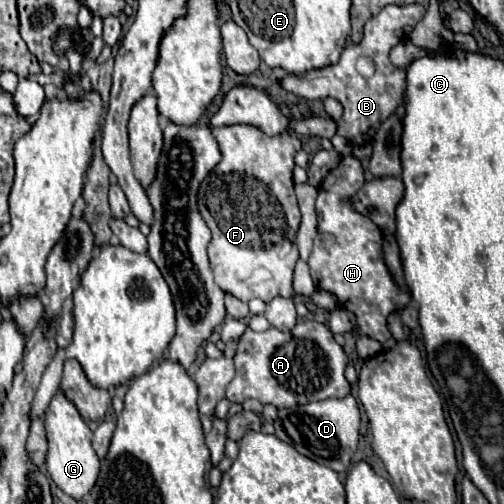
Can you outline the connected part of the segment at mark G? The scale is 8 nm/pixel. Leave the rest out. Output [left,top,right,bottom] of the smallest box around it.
[44,392,100,500]

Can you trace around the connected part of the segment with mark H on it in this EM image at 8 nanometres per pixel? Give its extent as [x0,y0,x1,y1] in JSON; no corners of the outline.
[308,156,410,342]

